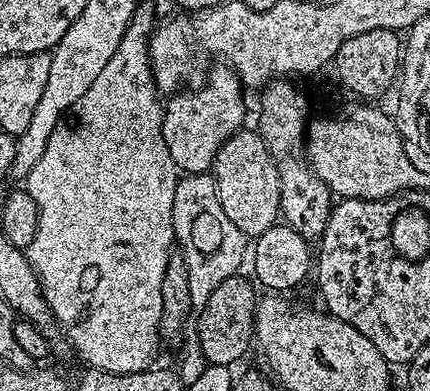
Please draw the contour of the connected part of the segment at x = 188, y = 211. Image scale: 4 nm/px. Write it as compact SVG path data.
M189 173L181 176L175 185L173 214L175 242L186 259L189 272L189 290L192 312L188 315L189 324L196 324L198 314L206 307L210 292L222 283L223 279L235 276L244 261L249 248L248 238L229 220L217 197L213 176L207 173Z

